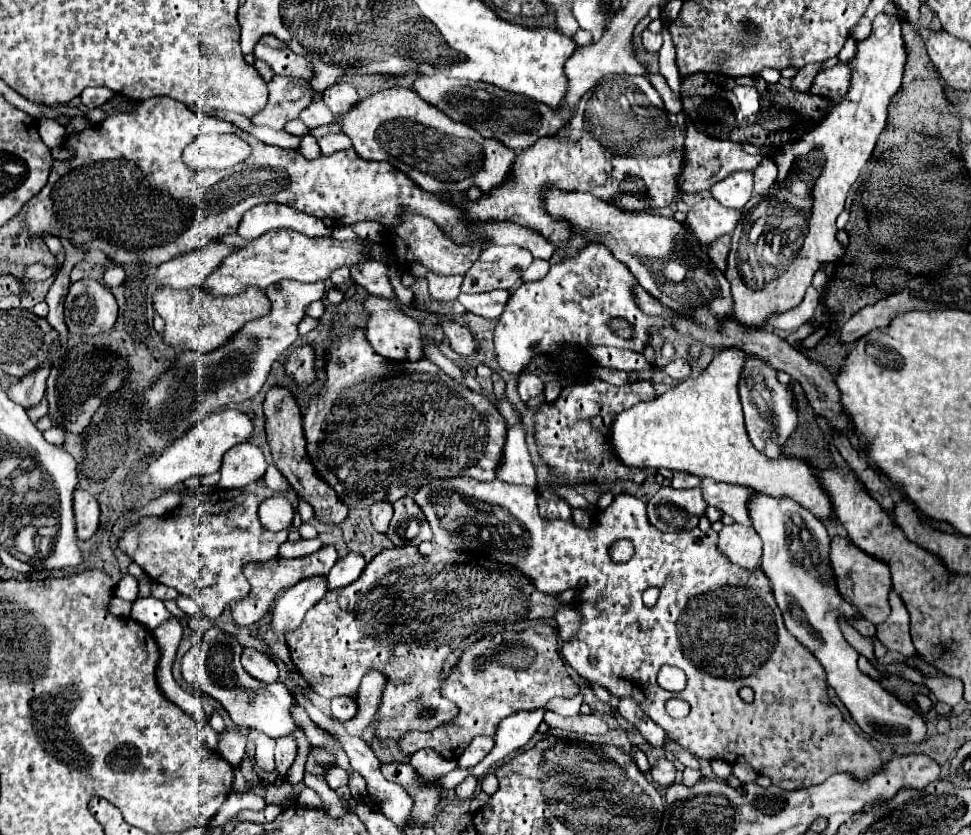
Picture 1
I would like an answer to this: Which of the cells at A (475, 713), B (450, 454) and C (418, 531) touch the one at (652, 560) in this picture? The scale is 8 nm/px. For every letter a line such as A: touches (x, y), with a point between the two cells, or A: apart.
A: touches (562, 658)
B: touches (453, 476)
C: touches (423, 514)

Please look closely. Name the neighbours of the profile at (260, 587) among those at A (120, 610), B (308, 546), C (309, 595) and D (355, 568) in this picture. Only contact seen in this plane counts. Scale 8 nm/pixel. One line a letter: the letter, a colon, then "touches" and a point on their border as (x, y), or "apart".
A: apart
B: touches (303, 555)
C: touches (290, 587)
D: touches (331, 567)

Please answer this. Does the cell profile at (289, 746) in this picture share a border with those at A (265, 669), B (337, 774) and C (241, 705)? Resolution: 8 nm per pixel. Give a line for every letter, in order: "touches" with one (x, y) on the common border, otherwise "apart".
A: apart
B: apart
C: touches (288, 735)

